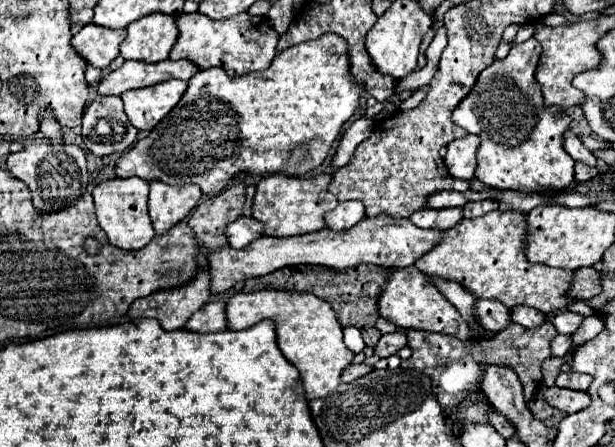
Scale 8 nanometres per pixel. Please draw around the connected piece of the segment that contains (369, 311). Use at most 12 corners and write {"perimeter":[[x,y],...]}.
{"perimeter":[[295,265],[245,281],[243,291],[313,293],[341,327],[373,349],[385,267]]}

